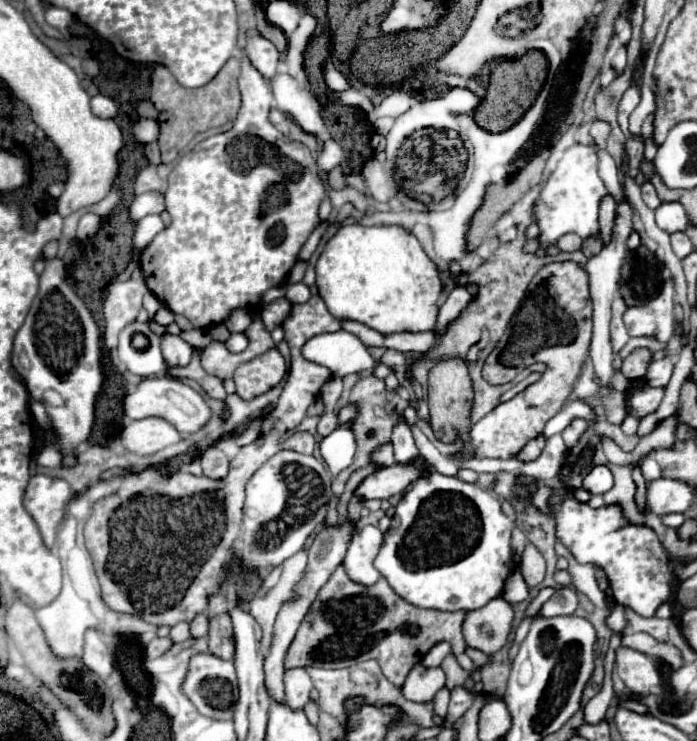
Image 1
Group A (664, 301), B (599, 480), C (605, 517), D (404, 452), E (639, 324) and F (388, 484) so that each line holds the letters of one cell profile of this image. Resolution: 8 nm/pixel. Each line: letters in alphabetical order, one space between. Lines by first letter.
A E
B
C
D
F

